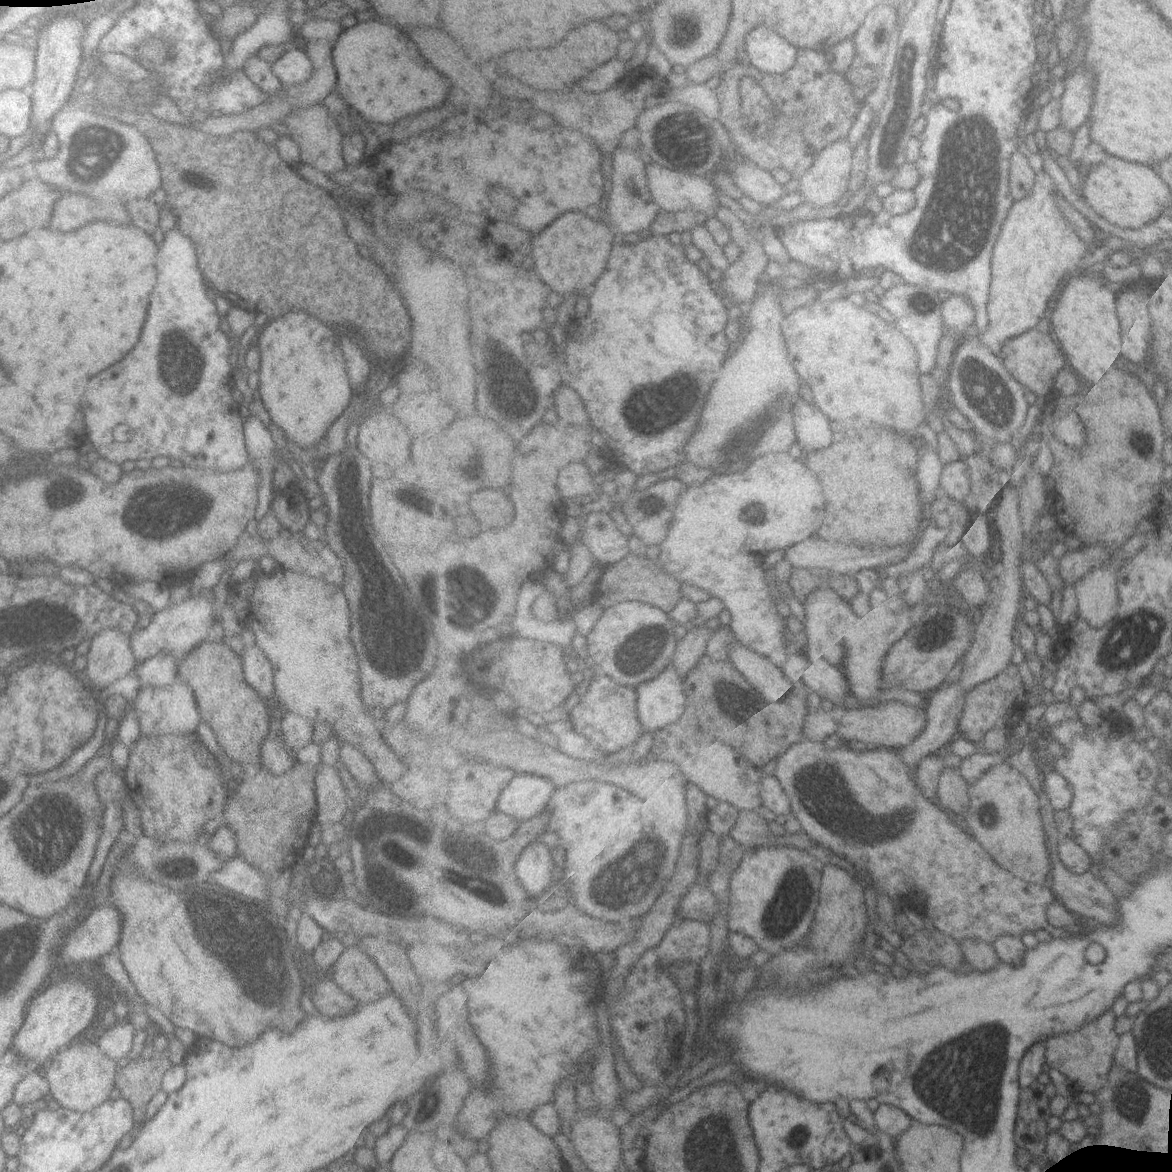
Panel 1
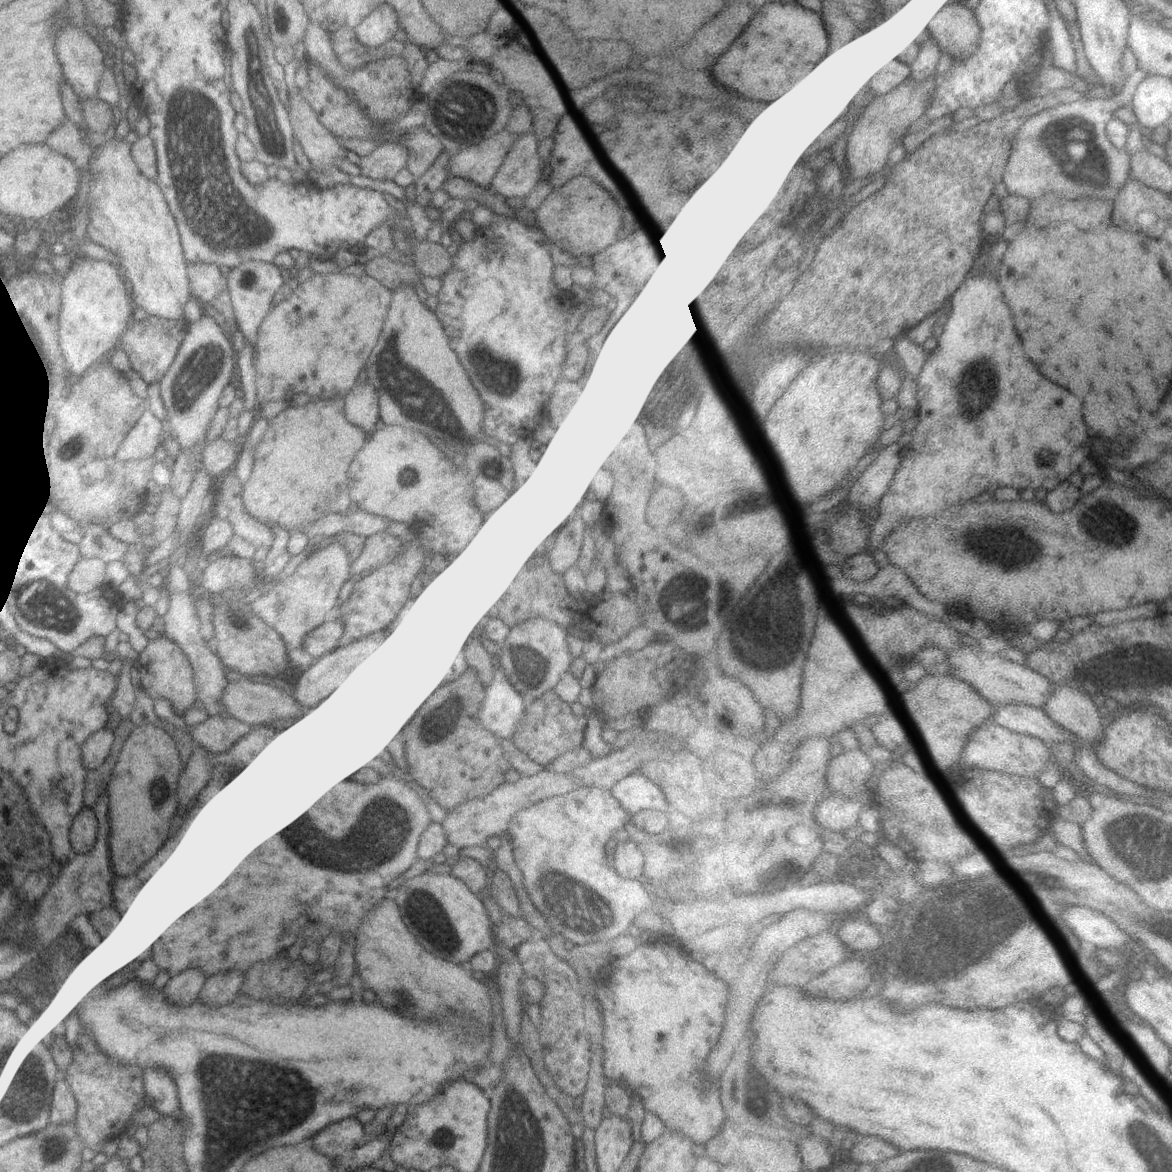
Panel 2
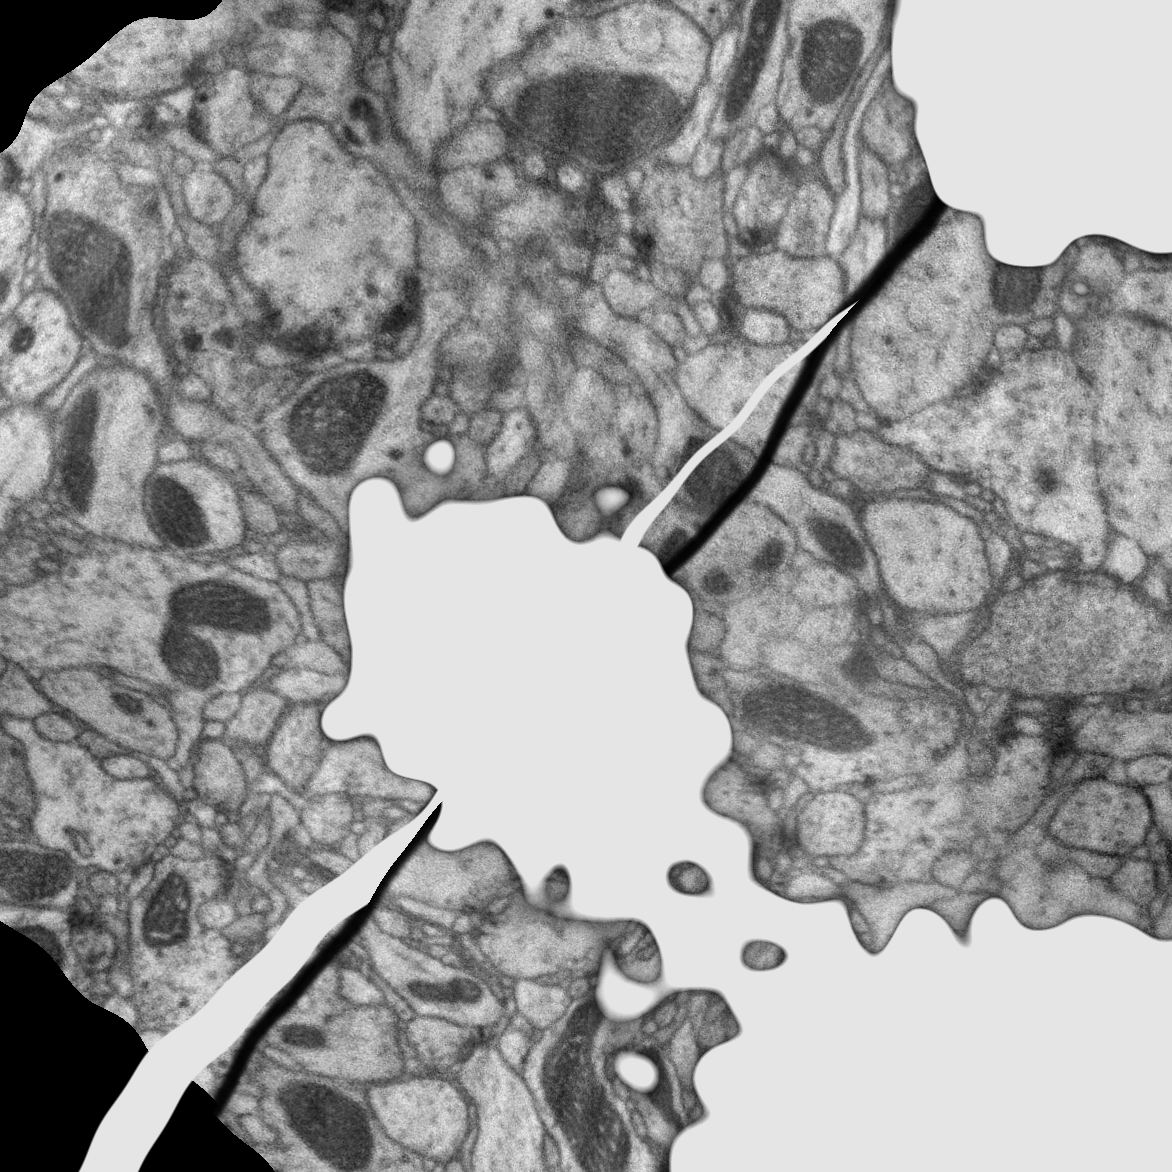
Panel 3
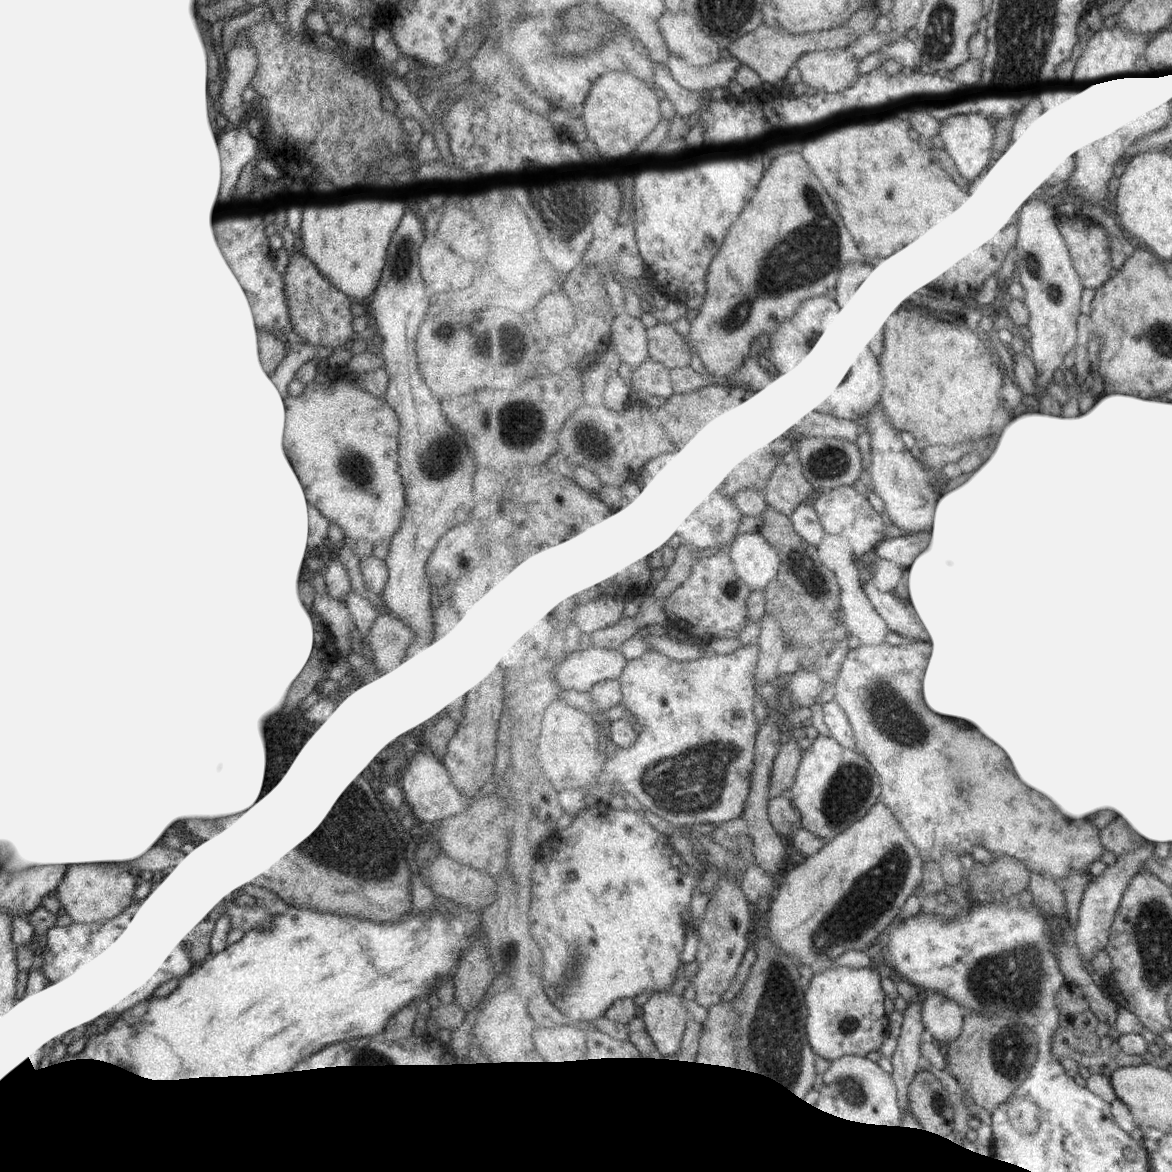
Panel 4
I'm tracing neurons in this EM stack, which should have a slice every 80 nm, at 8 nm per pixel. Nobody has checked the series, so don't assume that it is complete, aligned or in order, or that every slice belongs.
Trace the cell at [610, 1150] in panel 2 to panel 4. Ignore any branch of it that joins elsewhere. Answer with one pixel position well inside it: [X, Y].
[666, 1016]

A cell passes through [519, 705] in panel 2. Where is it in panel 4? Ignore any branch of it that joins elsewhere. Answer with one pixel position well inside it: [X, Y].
[756, 561]

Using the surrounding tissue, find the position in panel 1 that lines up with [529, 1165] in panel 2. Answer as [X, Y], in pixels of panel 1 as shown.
[706, 1166]

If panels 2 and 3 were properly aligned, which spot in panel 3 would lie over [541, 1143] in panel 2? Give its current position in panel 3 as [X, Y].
[126, 254]

